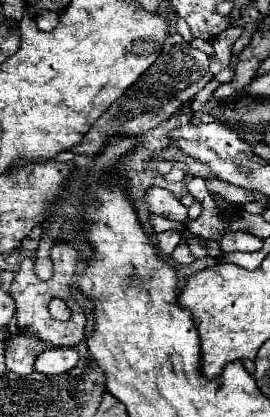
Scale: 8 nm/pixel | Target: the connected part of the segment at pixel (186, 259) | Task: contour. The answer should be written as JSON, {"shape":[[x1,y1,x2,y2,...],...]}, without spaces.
{"shape":[[180,242,180,244,176,246,176,250,170,254,170,260,178,262,178,264,192,264,192,262,194,262,194,256,190,254,190,248,188,248,188,244]]}

